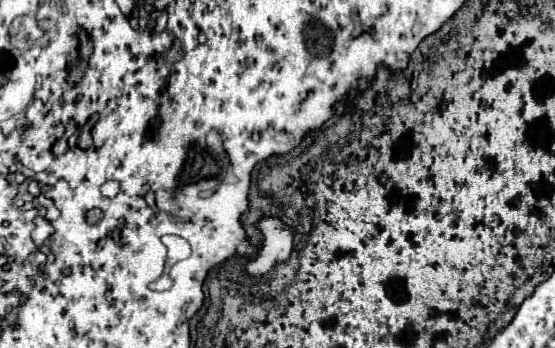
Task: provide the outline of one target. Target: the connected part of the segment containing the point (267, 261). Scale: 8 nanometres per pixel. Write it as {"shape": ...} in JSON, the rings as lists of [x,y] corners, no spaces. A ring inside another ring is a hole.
{"shape":[[[263,219],[259,221],[259,229],[265,237],[263,247],[257,253],[259,259],[247,263],[247,273],[255,277],[271,271],[275,263],[285,261],[293,249],[293,231],[281,219]]]}

